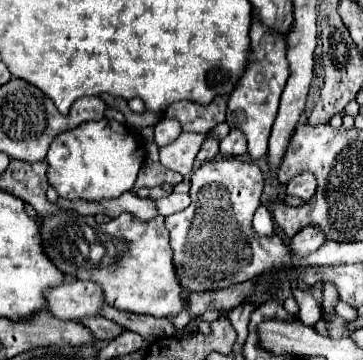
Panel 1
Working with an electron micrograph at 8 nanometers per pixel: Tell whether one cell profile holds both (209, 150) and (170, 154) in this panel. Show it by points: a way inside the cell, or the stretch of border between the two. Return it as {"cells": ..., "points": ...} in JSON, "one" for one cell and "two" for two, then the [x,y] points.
{"cells":"two","points":[[196,163],[195,158],[197,157],[200,147],[202,146],[203,140],[207,137],[207,135]]}

